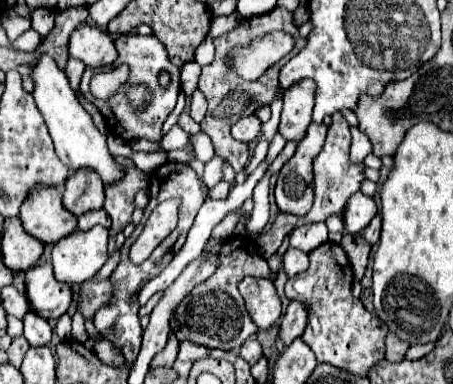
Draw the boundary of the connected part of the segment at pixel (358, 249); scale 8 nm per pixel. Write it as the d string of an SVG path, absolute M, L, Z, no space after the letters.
M343 235L341 243L343 251L347 253L351 265L353 265L353 271L355 271L355 281L361 281L363 273L365 273L365 267L367 267L367 257L369 257L369 251L371 251L371 243L367 243L363 237L359 235Z

